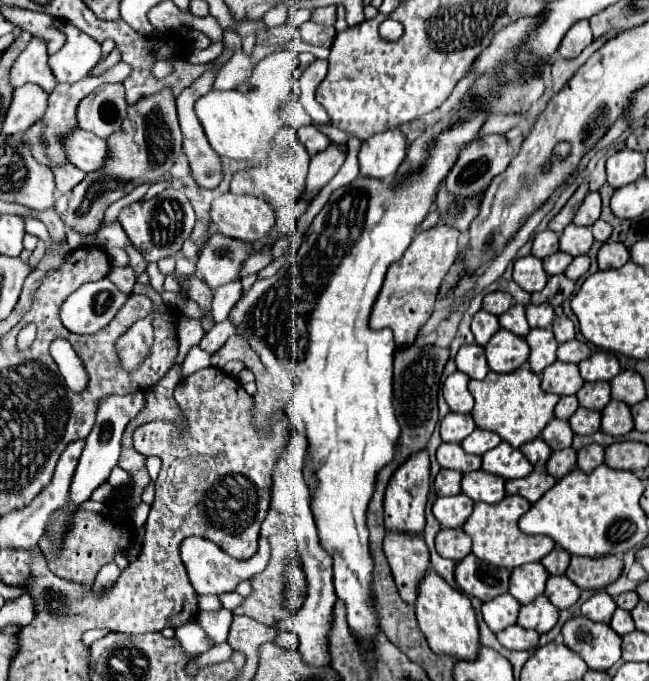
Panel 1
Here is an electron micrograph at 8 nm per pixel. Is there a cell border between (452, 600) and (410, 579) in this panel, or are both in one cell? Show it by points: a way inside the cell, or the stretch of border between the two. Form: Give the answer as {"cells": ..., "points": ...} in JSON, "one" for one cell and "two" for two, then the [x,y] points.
{"cells":"two","points":[[414,606],[416,599],[418,598],[418,587],[420,586],[422,579],[424,579],[424,577],[427,575],[427,572],[431,568]]}

